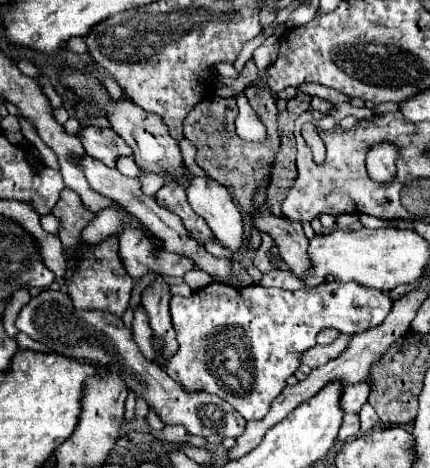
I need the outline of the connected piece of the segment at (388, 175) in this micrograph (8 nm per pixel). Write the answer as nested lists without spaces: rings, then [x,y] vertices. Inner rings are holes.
[[[374,145],[368,157],[368,175],[378,183],[388,183],[394,179],[396,149],[392,145]]]

